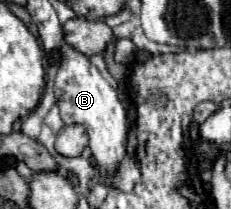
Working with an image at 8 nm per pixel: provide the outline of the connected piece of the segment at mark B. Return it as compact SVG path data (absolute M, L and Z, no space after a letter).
M64 42L62 46L64 55L58 68L58 74L54 78L54 94L56 104L60 108L60 116L64 124L80 124L86 128L90 136L90 150L100 166L102 180L106 182L106 174L114 170L120 160L126 154L126 140L128 140L128 112L126 106L118 100L116 90L104 80L104 76L98 72L92 62L80 54L76 48Z

